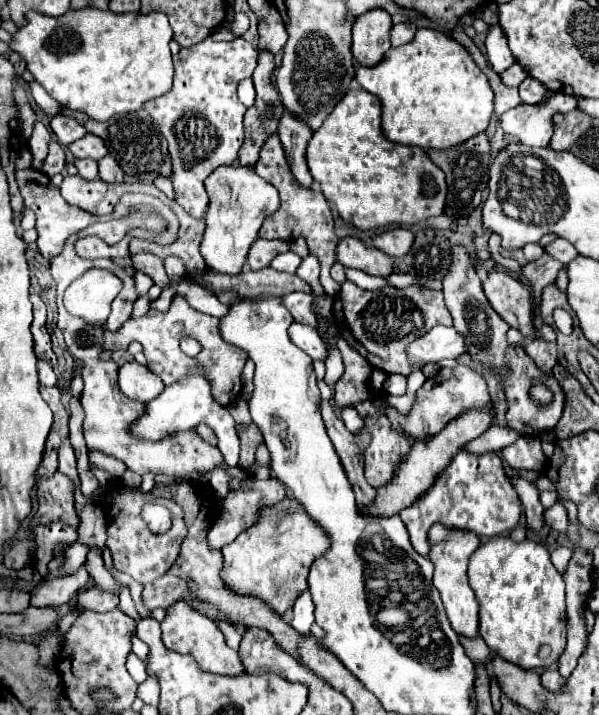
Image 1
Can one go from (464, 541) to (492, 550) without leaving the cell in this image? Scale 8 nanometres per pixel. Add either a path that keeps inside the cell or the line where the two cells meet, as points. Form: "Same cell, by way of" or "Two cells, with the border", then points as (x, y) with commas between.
Two cells, with the border (479, 629), (479, 604), (473, 588), (469, 585), (467, 571), (471, 555), (477, 551), (482, 542)

